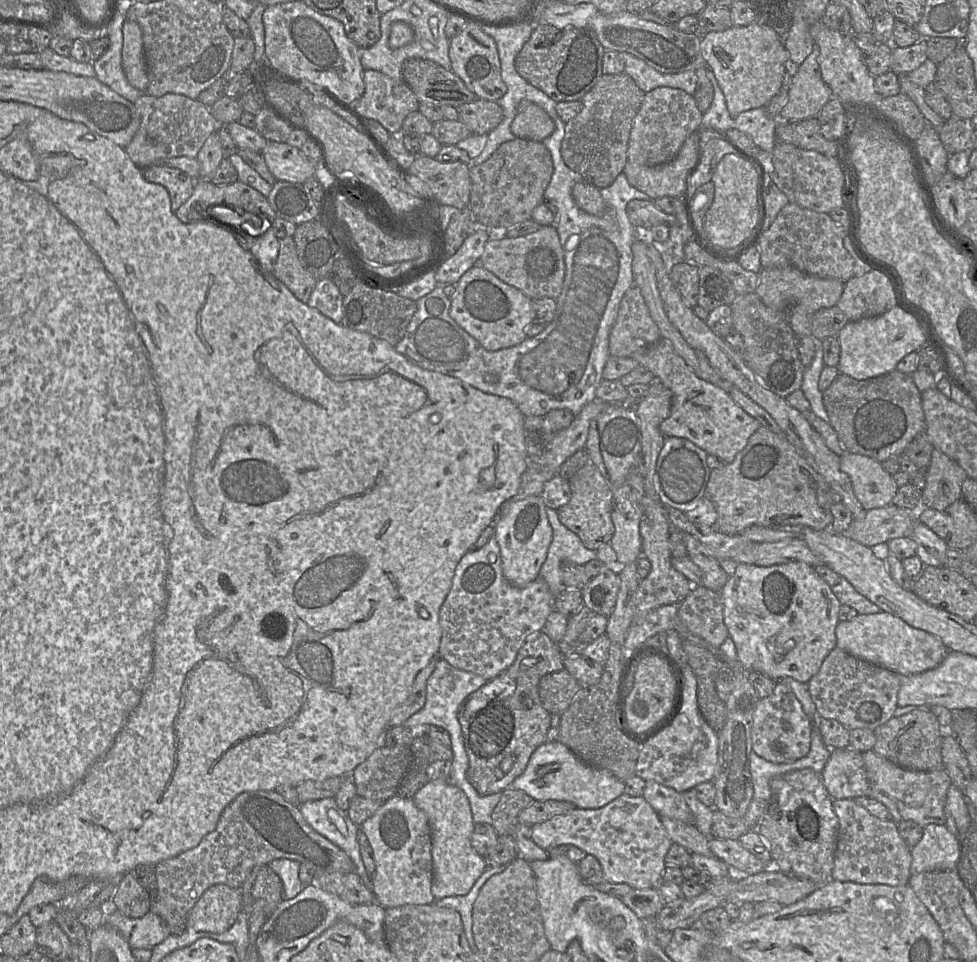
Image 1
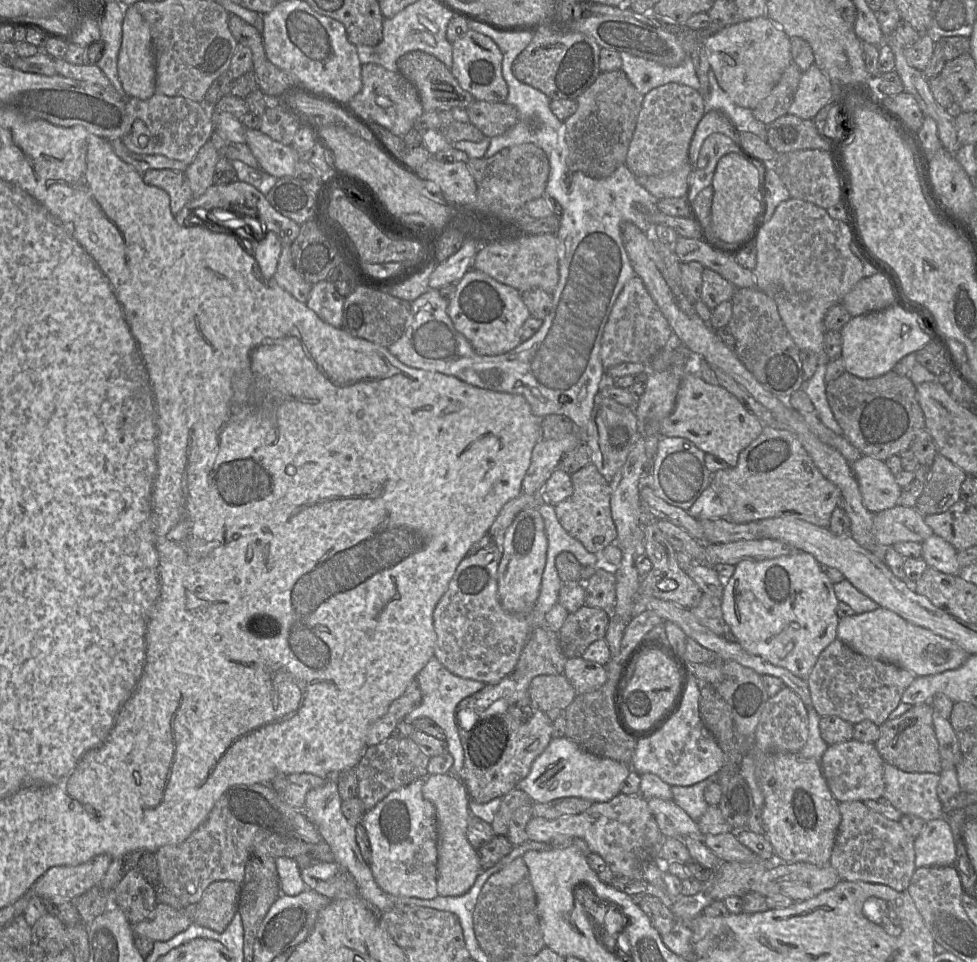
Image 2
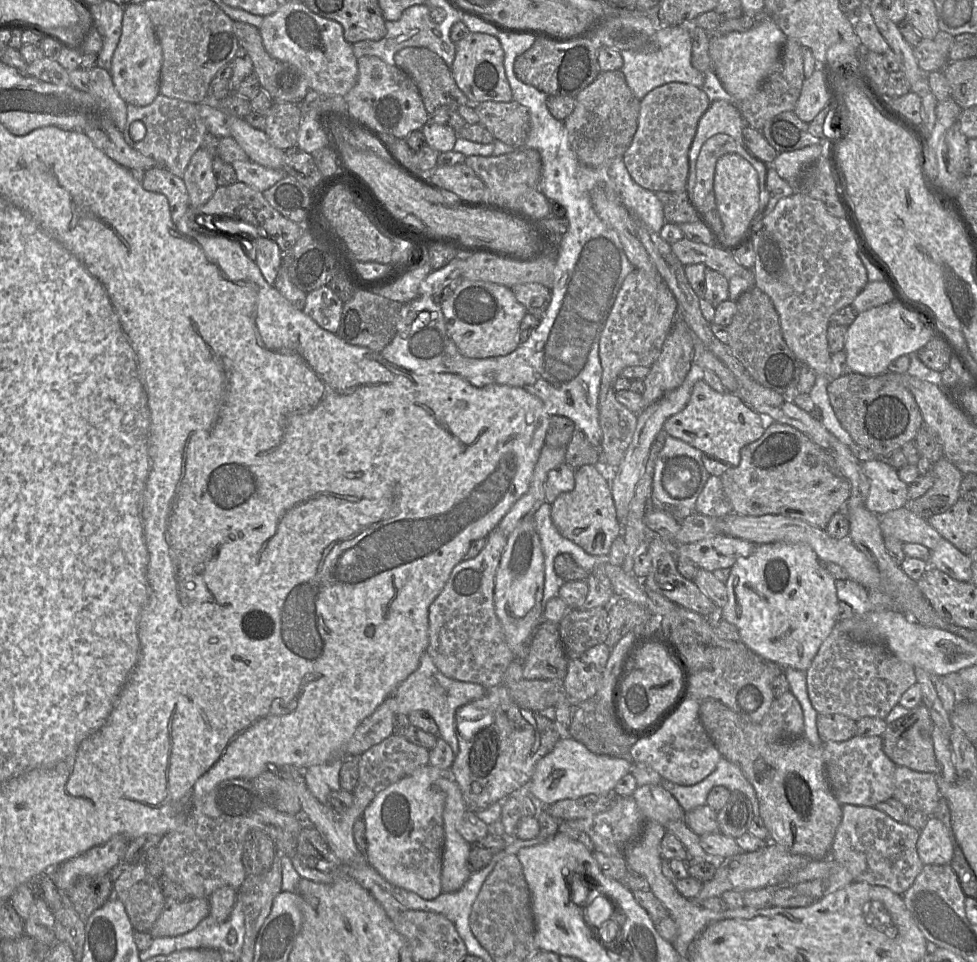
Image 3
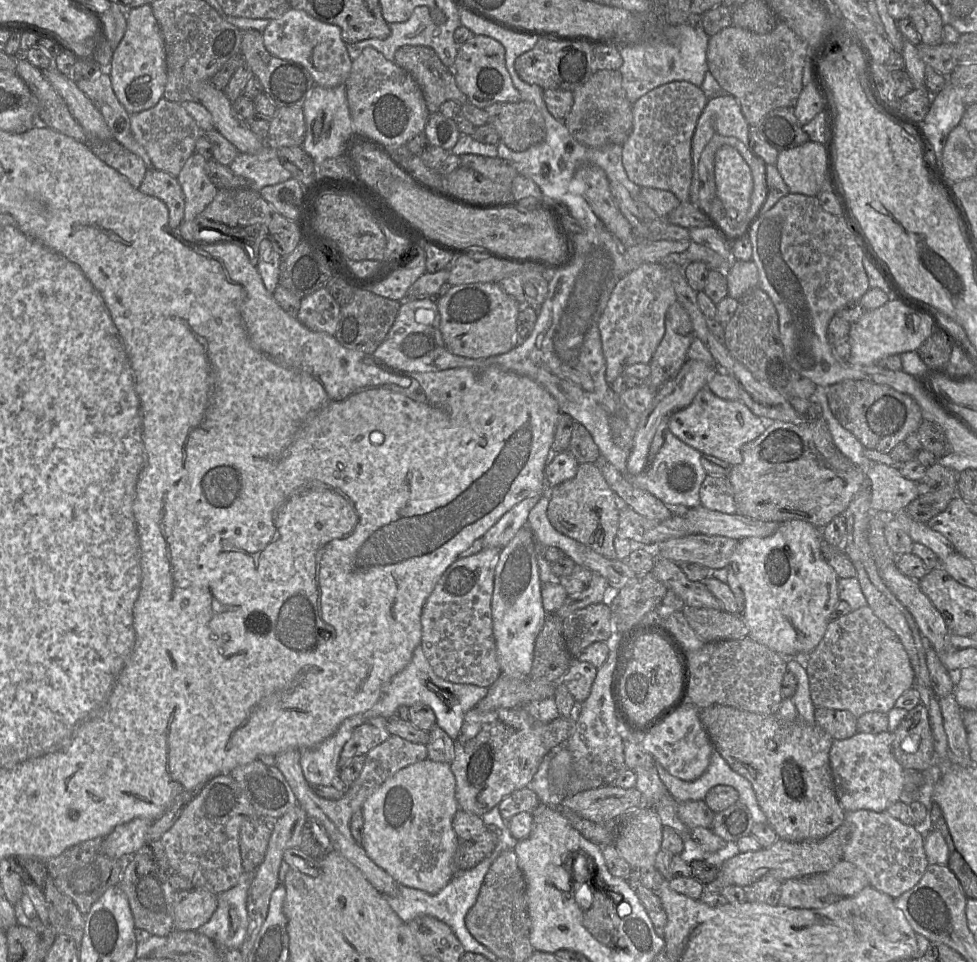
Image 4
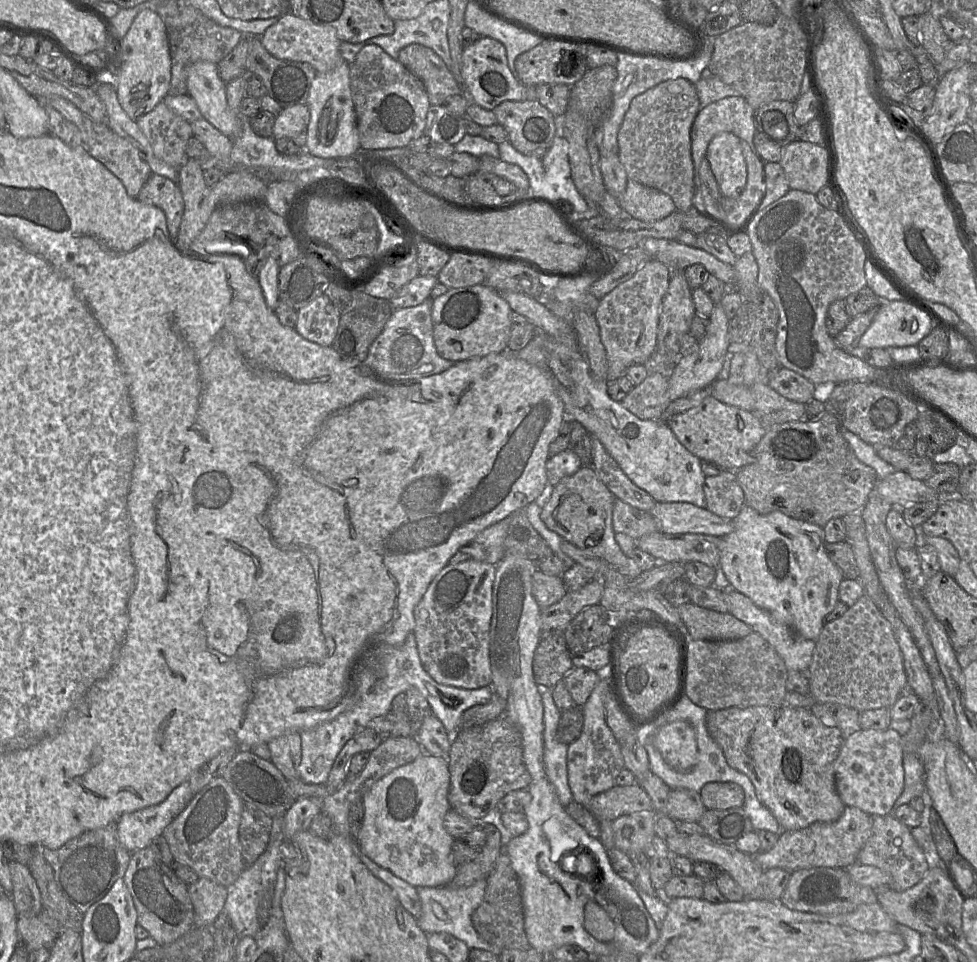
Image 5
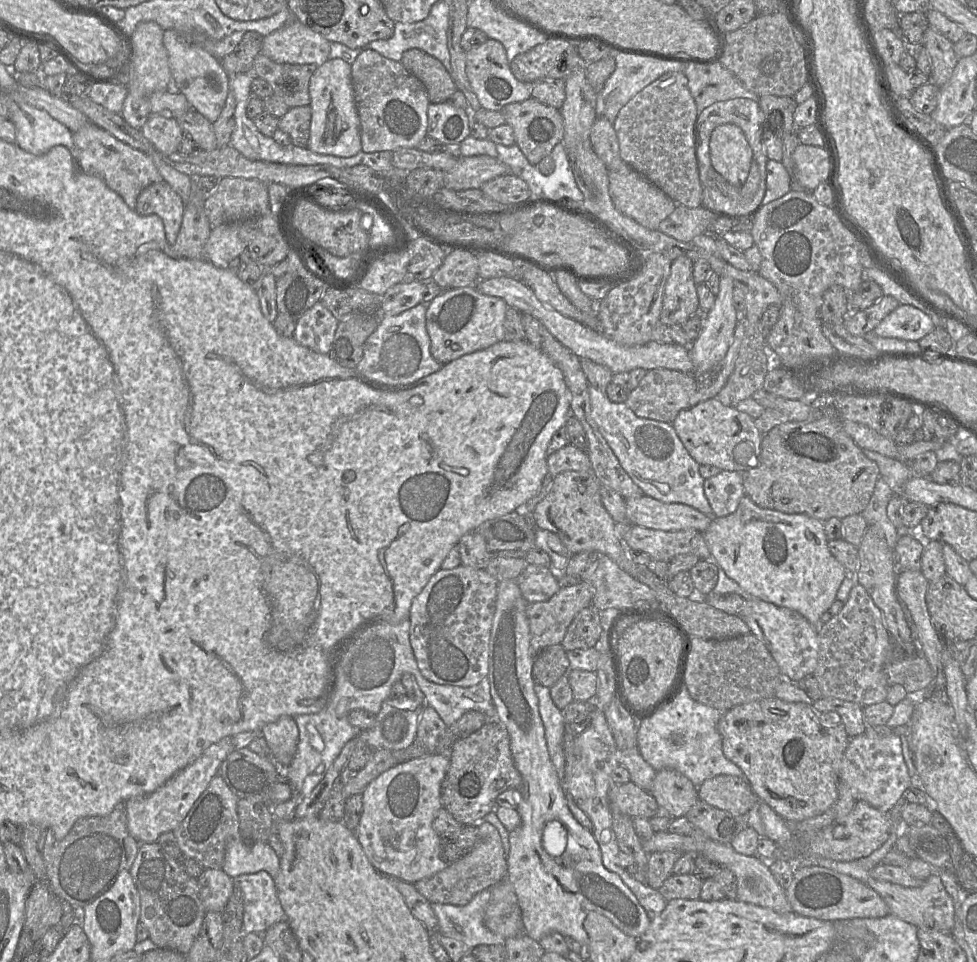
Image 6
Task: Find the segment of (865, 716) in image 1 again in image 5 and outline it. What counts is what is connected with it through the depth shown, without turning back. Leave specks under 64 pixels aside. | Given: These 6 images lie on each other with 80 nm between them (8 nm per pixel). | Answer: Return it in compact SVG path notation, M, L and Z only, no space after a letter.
M866 594L849 607L843 616L824 624L816 640L816 648L809 667L809 681L810 693L815 702L838 703L859 712L883 707L891 708L901 692L906 691L907 675L892 626Z

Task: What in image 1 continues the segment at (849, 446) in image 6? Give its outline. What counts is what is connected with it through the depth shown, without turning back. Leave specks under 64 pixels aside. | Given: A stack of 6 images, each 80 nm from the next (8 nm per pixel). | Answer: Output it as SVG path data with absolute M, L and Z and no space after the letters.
M761 426L732 463L711 470L704 497L713 503L717 512L717 520L711 528L728 536L737 536L754 525L770 528L806 526L814 530L830 530L833 521L831 492L823 477L798 454L784 435L775 434Z

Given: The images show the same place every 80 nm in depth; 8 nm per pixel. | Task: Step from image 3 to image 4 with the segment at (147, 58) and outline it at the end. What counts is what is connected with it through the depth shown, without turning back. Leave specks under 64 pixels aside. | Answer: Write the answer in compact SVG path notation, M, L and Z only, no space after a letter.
M149 4L128 12L126 31L113 52L107 73L116 97L129 114L148 110L163 97L167 82L165 44Z

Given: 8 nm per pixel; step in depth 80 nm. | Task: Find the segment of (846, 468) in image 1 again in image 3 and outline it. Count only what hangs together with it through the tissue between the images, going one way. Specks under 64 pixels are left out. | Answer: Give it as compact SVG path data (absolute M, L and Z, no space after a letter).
M884 459L862 463L862 469L870 481L865 507L878 516L899 509L909 503L908 484L900 480L898 470Z

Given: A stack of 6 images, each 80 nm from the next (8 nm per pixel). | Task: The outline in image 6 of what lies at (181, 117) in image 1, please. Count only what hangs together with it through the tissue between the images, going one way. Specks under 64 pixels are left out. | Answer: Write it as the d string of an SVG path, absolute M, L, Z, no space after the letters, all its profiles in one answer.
M150 115L141 128L142 134L162 155L176 153L185 136L175 118Z

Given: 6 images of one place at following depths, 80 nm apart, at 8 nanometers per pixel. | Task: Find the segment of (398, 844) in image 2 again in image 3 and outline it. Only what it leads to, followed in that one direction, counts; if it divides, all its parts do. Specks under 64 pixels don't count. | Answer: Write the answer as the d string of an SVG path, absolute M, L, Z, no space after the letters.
M430 764L381 791L363 813L366 828L366 859L386 881L414 892L423 899L433 900L443 891L441 887L442 856L445 843L443 811L444 794L433 790L433 783L440 777L451 777L451 771L443 771Z

